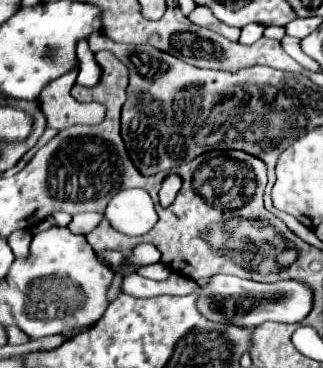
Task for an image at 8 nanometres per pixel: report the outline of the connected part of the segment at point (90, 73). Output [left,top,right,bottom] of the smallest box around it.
[76,41,100,87]

